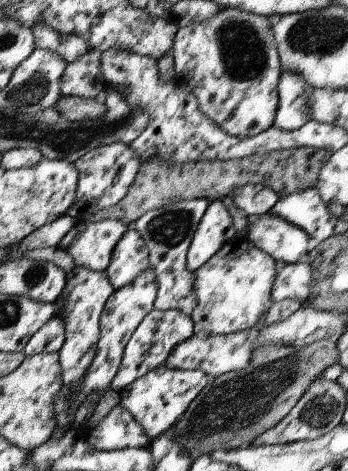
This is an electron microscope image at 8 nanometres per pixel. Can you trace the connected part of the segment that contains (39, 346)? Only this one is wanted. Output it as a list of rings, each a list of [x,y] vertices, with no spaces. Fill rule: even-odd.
[[[54,316],[42,326],[23,347],[25,356],[39,353],[58,353],[66,339],[66,328],[63,321]]]

